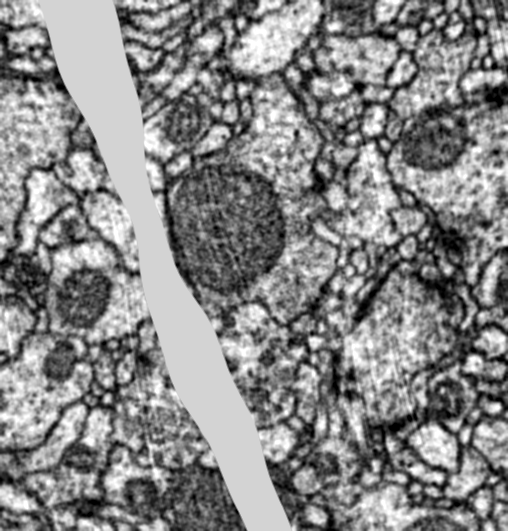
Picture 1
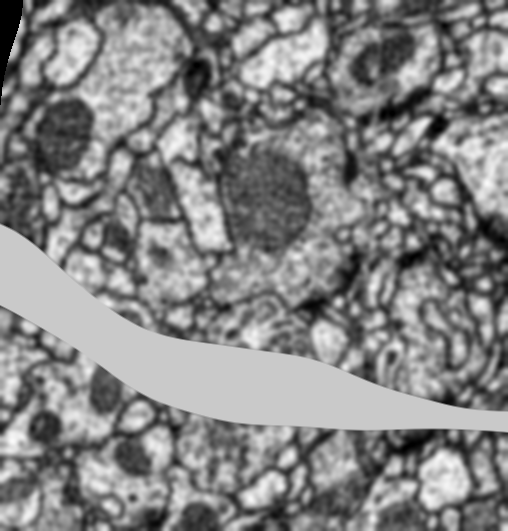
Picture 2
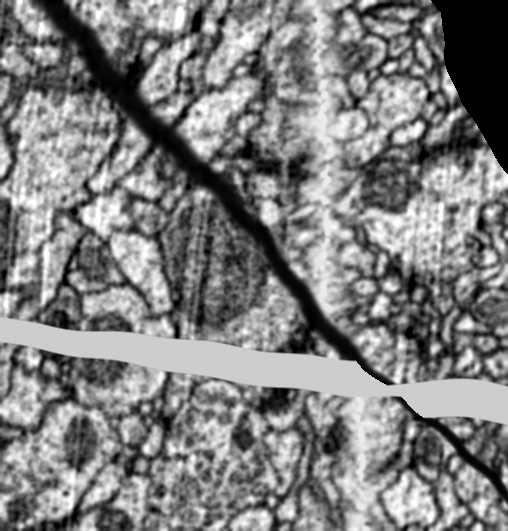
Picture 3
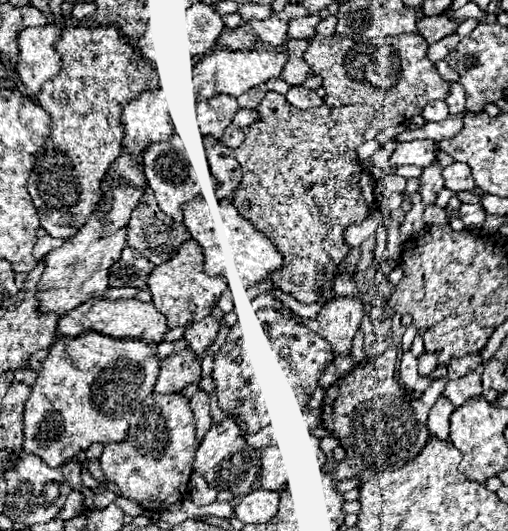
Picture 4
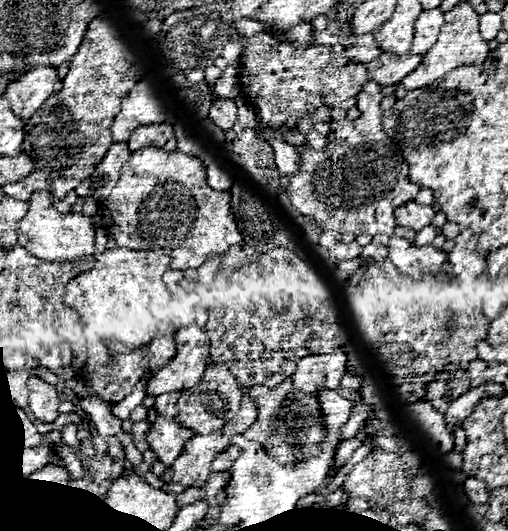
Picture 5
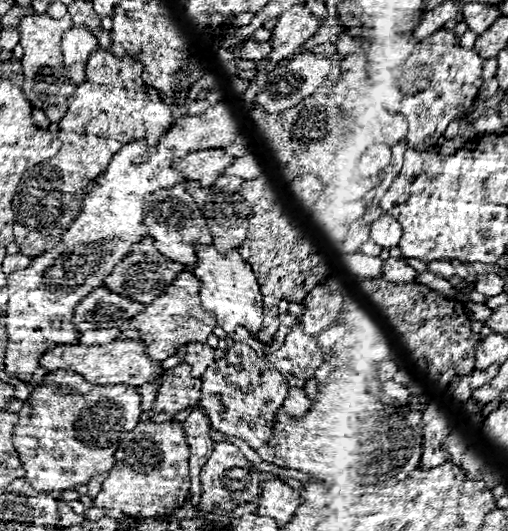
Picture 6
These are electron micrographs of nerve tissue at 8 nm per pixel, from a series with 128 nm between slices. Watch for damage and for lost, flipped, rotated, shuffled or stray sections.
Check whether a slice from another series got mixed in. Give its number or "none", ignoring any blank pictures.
none

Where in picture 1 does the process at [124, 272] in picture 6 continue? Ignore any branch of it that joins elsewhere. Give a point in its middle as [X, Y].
[70, 226]

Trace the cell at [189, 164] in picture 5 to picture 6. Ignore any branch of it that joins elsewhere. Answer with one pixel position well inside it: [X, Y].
[176, 320]

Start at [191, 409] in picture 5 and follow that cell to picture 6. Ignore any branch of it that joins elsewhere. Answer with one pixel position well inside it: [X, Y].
[228, 477]

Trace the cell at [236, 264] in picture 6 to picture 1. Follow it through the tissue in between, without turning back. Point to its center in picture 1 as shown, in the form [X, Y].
[119, 222]

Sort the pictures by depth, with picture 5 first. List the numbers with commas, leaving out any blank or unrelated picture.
5, 1, 3, 2, 4, 6

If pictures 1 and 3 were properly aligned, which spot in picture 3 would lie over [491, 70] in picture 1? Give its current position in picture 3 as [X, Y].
[441, 112]

